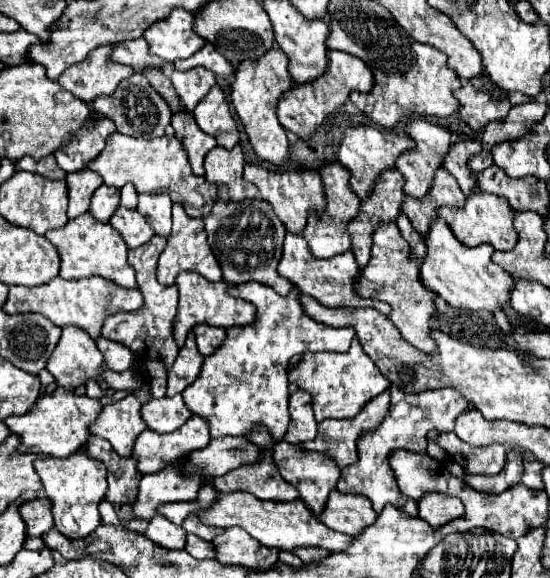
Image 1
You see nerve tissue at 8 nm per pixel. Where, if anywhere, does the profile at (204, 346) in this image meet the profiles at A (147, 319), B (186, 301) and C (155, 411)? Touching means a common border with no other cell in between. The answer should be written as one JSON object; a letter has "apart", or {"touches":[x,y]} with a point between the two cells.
{"A":"apart","B":{"touches":[209,325]},"C":"apart"}

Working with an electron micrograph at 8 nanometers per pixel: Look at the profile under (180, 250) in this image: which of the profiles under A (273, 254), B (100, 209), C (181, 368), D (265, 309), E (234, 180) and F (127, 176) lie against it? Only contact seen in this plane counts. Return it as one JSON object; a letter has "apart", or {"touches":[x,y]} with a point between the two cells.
{"A":{"touches":[211,249]},"B":"apart","C":"apart","D":"apart","E":"apart","F":{"touches":[185,210]}}

